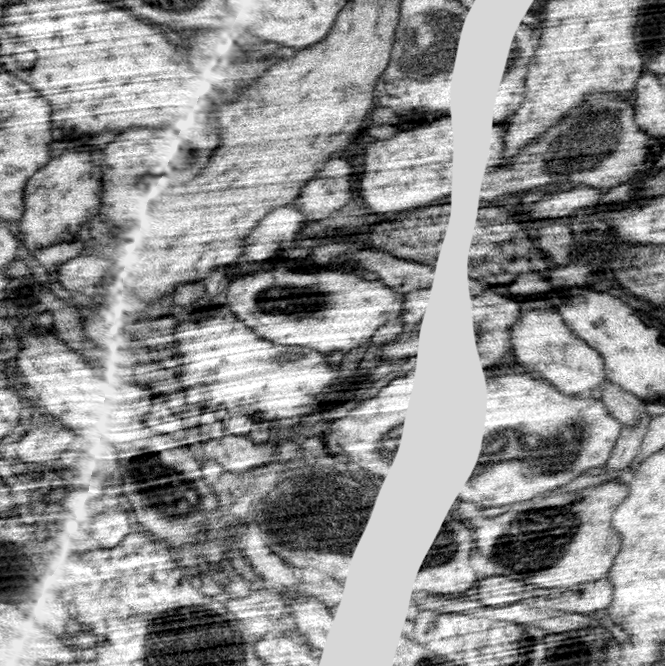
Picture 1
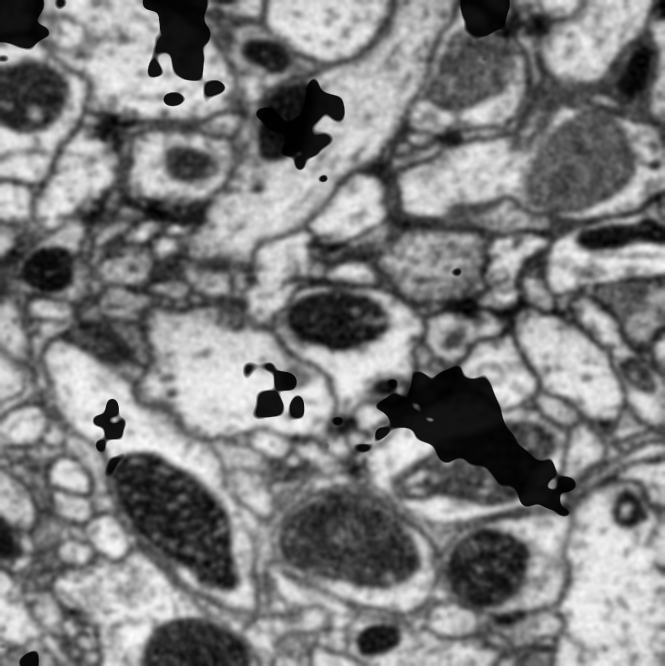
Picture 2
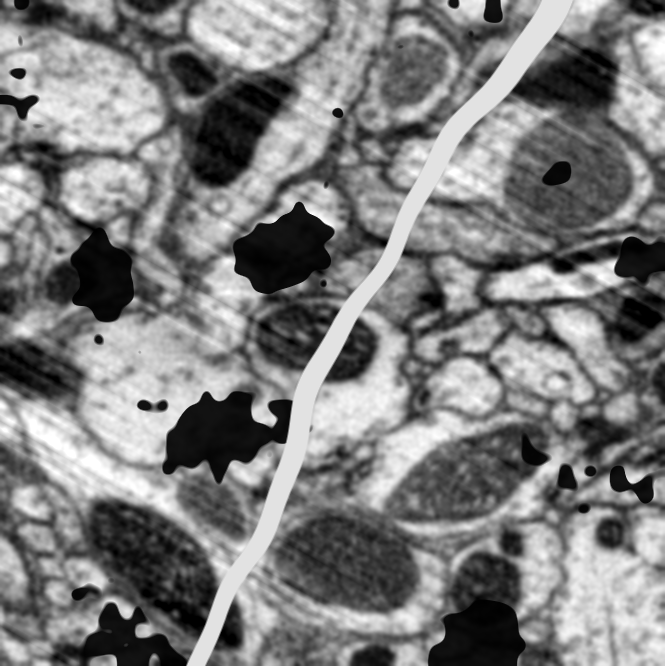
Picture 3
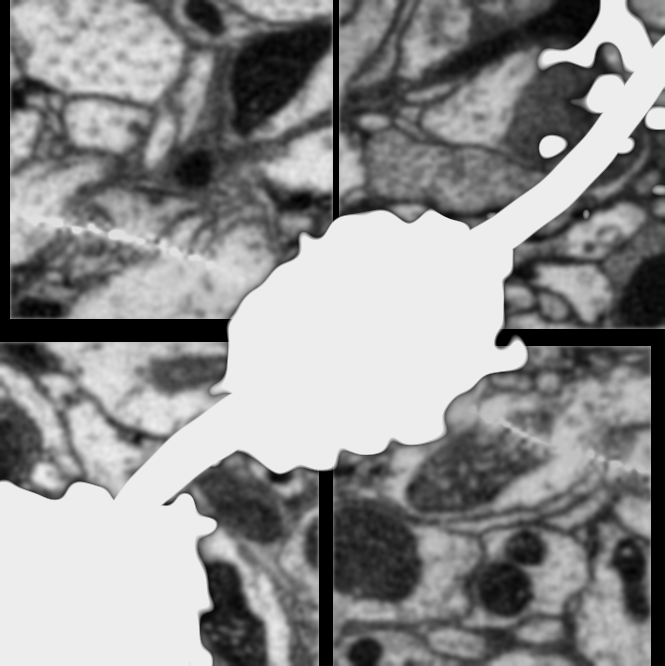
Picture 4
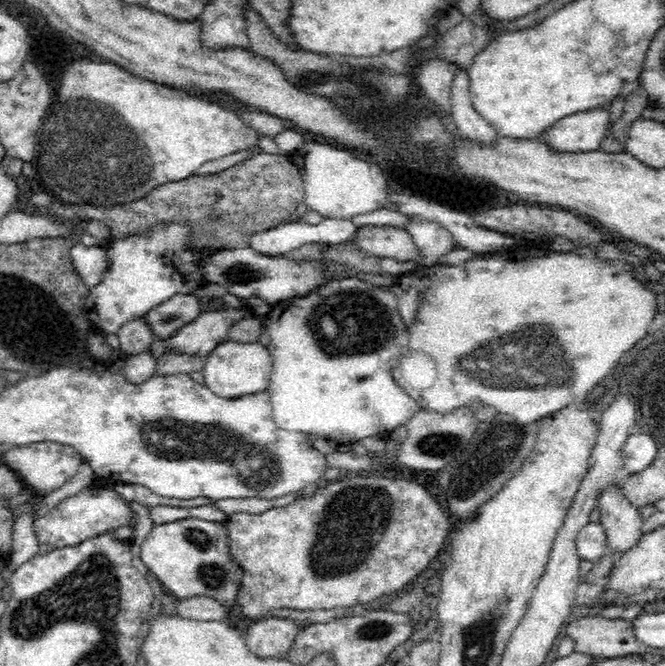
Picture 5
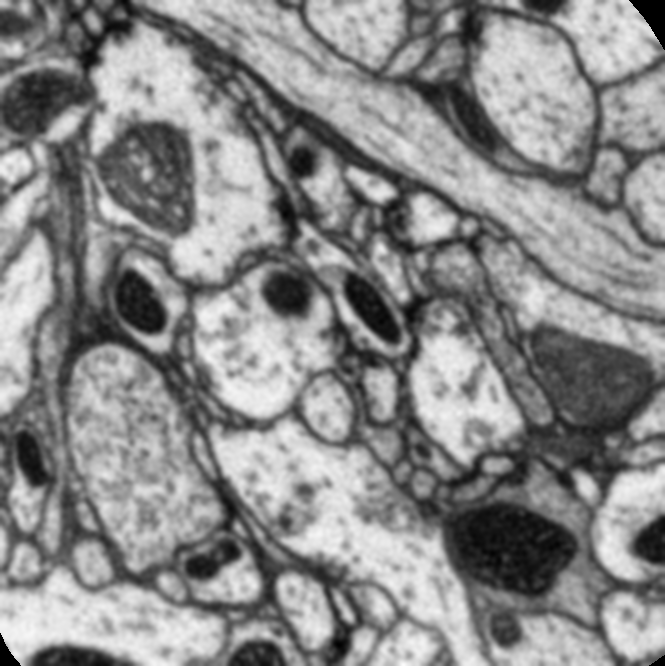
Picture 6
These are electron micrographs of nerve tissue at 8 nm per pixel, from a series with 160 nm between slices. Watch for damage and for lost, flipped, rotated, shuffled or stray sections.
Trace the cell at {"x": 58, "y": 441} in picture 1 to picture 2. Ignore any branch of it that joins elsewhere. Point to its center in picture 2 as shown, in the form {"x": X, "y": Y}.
{"x": 24, "y": 426}

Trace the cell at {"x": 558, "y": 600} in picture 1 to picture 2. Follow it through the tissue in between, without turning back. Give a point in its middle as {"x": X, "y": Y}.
{"x": 523, "y": 630}

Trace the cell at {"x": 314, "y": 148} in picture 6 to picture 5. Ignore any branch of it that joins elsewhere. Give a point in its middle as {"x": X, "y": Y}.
{"x": 433, "y": 241}

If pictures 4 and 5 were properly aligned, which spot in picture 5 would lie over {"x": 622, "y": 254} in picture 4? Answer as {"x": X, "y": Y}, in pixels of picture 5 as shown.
{"x": 71, "y": 276}

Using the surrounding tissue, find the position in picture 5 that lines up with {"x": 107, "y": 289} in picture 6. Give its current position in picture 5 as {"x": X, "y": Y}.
{"x": 478, "y": 461}

